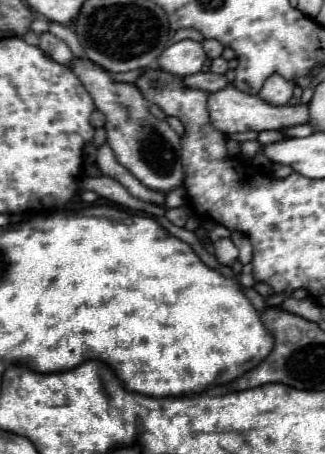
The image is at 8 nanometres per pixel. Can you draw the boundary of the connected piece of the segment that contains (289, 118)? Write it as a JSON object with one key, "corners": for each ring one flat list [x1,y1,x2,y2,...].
{"corners":[[227,86,227,88,221,88,217,92,211,92,209,100,207,100,207,108,209,108,211,126,215,130,223,132,223,134,247,132,247,130,255,130,255,132,279,130,283,126,295,126,295,124,305,124,307,122,307,106,287,104,283,108,275,108,275,106,263,102,259,96,239,92,235,86]]}

